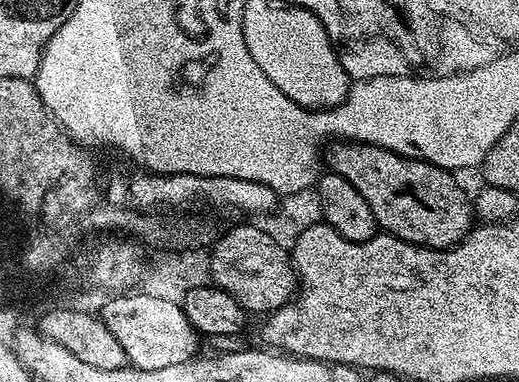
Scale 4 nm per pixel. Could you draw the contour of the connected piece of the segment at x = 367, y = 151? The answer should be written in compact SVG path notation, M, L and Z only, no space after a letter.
M346 140L334 141L328 147L327 166L332 173L343 176L347 184L352 184L363 195L363 200L367 200L371 212L375 212L378 227L384 233L394 234L399 240L431 247L433 250L444 250L447 247L456 246L472 230L475 222L472 197L469 192L466 193L461 188L452 171L441 169L438 165L427 161L405 158L402 154L384 150L366 142Z

